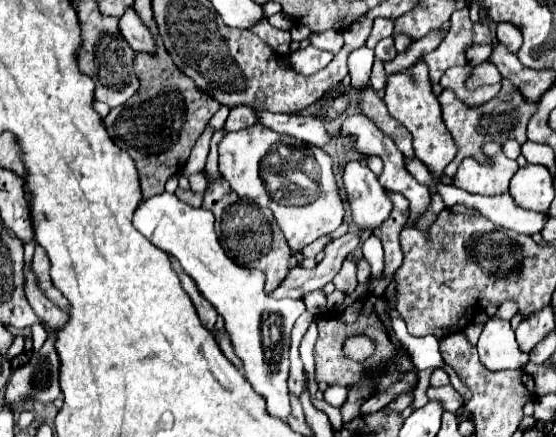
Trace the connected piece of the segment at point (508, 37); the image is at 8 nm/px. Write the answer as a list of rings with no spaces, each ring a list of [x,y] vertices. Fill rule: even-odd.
[[[503,22],[503,24],[499,24],[497,26],[497,40],[509,50],[509,52],[517,52],[519,50],[519,46],[521,46],[521,32],[513,26],[513,24],[507,24],[507,22]]]

